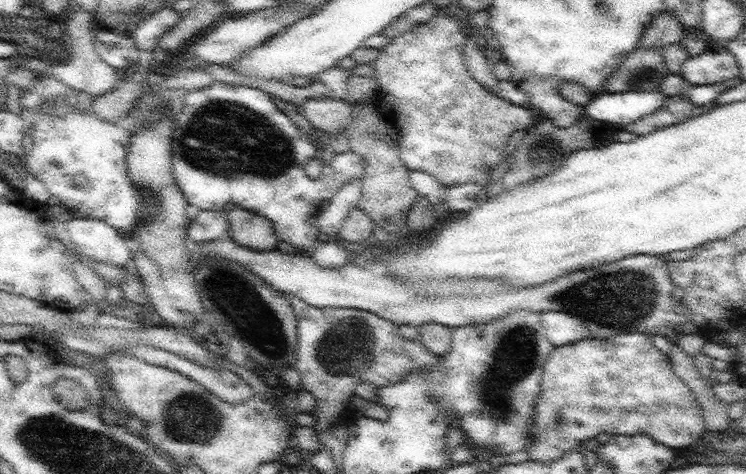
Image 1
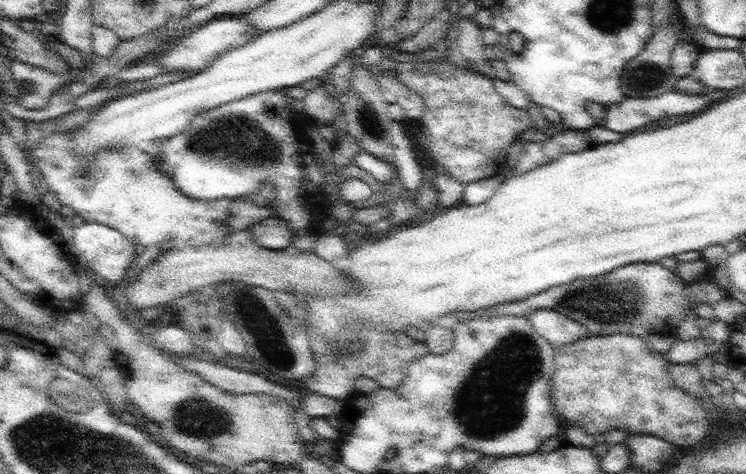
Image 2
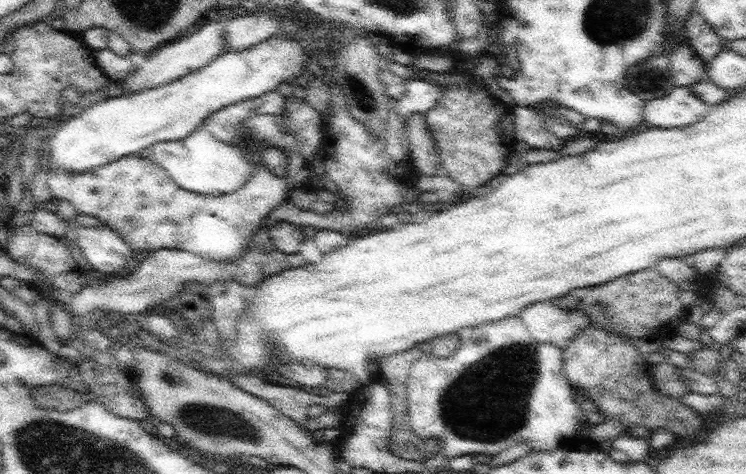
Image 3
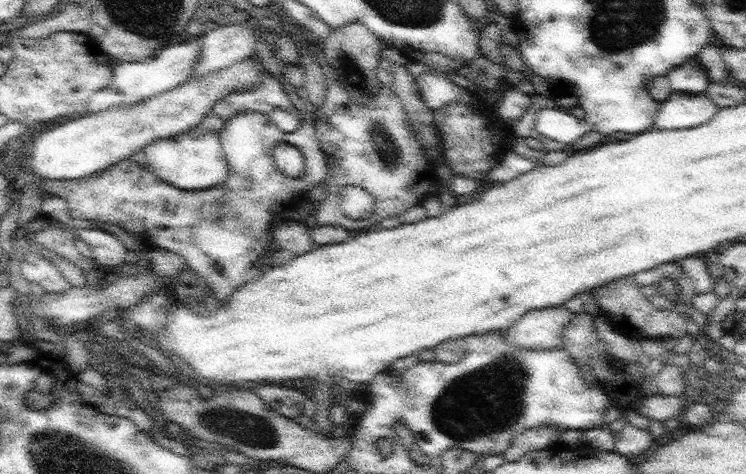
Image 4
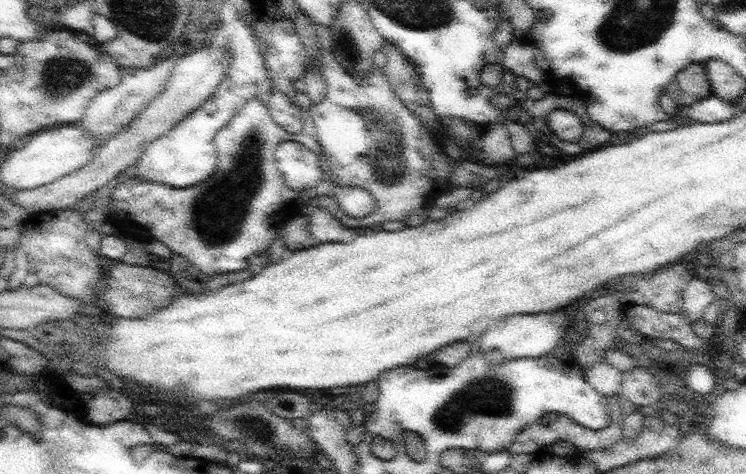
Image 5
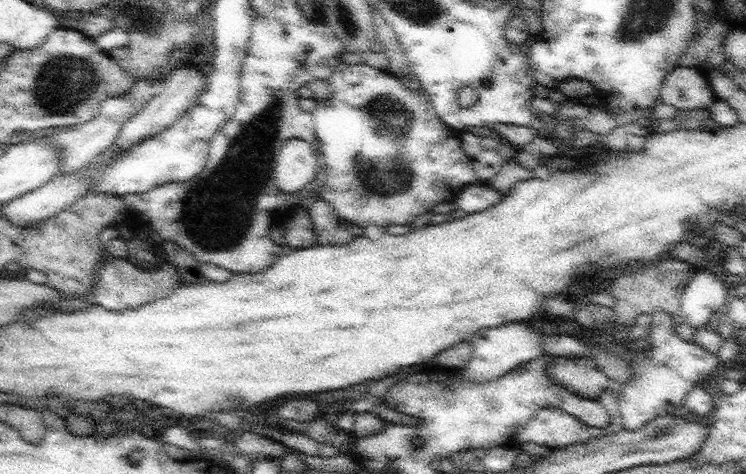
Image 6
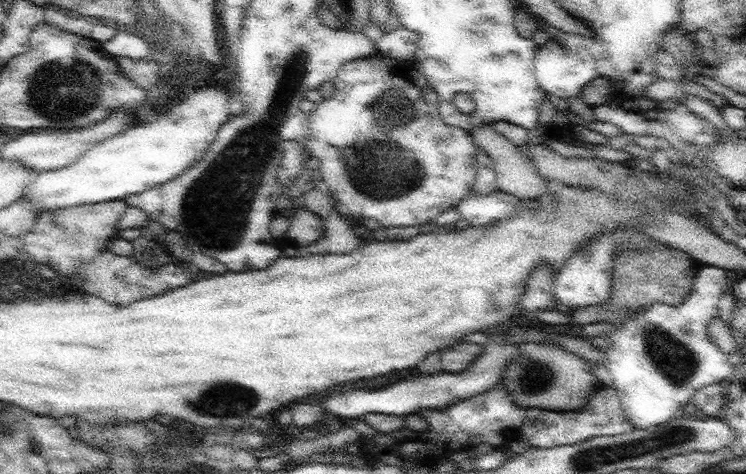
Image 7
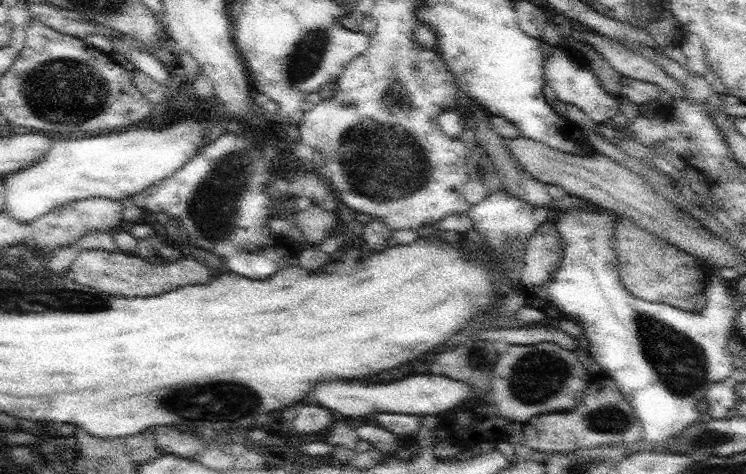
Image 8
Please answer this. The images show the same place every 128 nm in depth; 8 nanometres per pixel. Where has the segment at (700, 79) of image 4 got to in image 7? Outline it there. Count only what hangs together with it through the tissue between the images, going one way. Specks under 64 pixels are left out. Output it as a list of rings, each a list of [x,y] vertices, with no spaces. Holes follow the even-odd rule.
[[[686,74],[688,79],[685,81],[673,81],[665,78],[658,78],[656,82],[653,82],[650,86],[644,88],[645,98],[652,99],[659,102],[666,102],[666,100],[678,100],[678,102],[683,103],[686,96],[694,94],[712,102],[714,106],[722,108],[730,104],[726,97],[712,92],[704,84],[700,84],[700,81],[692,78],[690,75]]]

